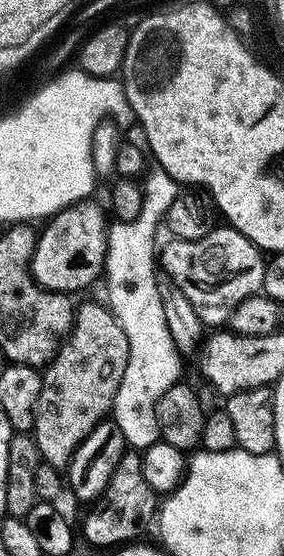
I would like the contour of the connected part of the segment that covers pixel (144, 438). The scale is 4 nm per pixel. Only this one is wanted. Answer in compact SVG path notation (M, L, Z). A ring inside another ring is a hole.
M158 168L152 169L142 179L141 185L143 203L140 215L129 223L118 223L117 229L119 230L108 229L107 265L105 267L105 282L107 278L105 302L121 324L121 328L125 332L125 340L129 340L129 364L125 364L125 376L121 376L121 388L117 388L113 421L117 424L117 428L121 428L121 436L125 436L128 447L135 452L148 450L154 442L160 441L159 425L157 424L157 400L161 400L161 396L165 396L165 392L169 392L169 388L173 388L176 382L184 377L181 360L183 358L173 344L173 336L169 336L169 328L165 324L165 308L161 308L161 296L157 292L157 242L155 246L155 229L158 226L160 229L161 223L169 212L169 204L173 204L173 200L177 200L181 186L180 183L175 182L167 173Z

